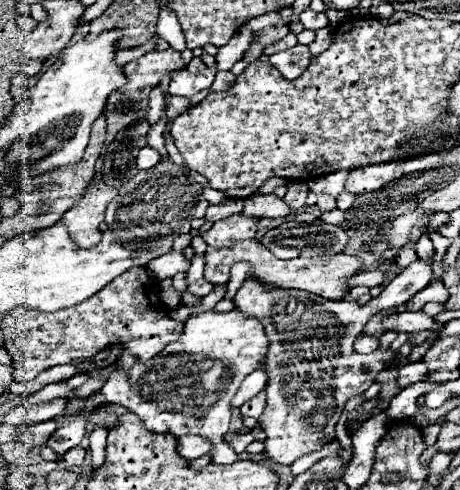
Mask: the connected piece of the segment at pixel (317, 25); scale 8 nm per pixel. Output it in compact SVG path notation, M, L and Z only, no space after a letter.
M304 10L300 14L300 20L304 24L304 28L308 30L320 30L320 28L326 28L328 26L328 18L324 12L314 12L314 10Z

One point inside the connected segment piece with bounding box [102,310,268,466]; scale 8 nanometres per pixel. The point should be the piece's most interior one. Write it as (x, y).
(174, 393)

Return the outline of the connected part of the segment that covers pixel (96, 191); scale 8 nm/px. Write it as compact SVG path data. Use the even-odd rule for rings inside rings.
M88 184L84 196L62 218L76 244L92 248L100 242L102 232L98 226L104 222L104 210L116 194L118 190L106 188L106 184Z

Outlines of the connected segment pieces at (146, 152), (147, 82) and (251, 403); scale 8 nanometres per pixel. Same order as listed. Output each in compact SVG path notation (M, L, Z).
M144 146L144 148L138 152L136 162L138 162L138 170L148 170L148 168L152 168L152 166L156 166L156 164L160 162L160 152L156 152L156 150L150 148L150 146Z
M168 48L168 50L154 50L130 64L126 64L126 76L128 76L128 84L116 92L112 92L112 96L108 98L106 104L106 124L108 124L108 134L116 136L124 126L130 126L132 122L136 122L140 118L142 112L148 112L148 94L150 90L170 72L184 68L184 62L180 58L180 52Z
M266 390L258 392L254 398L250 398L246 404L240 406L240 412L242 416L252 416L252 418L258 418L262 414L266 406Z

